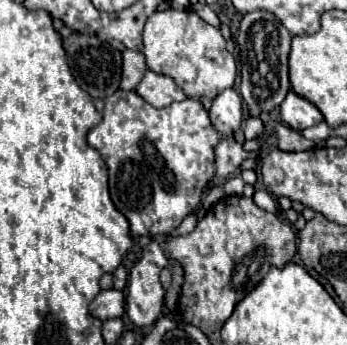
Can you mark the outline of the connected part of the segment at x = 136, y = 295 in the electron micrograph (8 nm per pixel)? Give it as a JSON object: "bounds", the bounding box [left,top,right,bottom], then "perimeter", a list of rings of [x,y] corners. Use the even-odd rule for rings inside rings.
{"bounds":[127,240,167,326],"perimeter":[[[151,240],[151,244],[143,248],[143,258],[131,268],[127,284],[127,316],[135,326],[151,326],[159,318],[165,296],[159,272],[165,266],[167,256],[161,246]]]}

